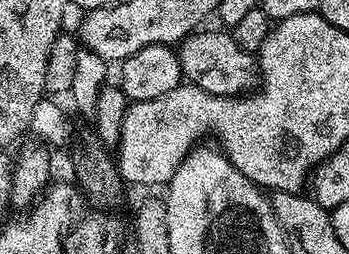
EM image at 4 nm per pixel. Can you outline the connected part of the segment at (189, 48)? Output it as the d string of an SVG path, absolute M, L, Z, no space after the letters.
M203 31L192 32L178 45L179 64L183 68L184 77L195 87L214 96L242 96L252 91L260 79L256 57L241 50L230 31Z

